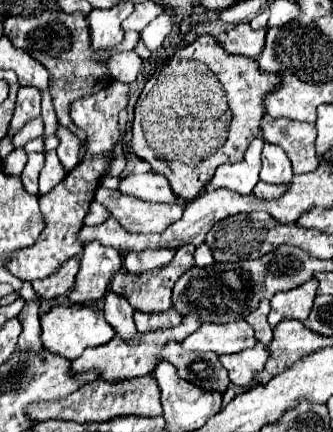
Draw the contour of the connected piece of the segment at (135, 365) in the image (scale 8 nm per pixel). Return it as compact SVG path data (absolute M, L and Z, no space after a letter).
M188 313L188 315L182 315L182 323L178 327L168 327L168 329L158 329L158 331L146 331L146 333L136 333L132 335L130 339L122 339L122 337L114 337L110 343L106 345L100 345L100 347L92 347L92 349L86 349L76 361L72 361L72 371L74 373L82 373L82 371L88 371L88 369L102 369L102 375L100 379L106 379L106 381L124 381L124 379L132 379L132 377L142 377L142 375L148 375L152 373L152 365L156 361L156 355L158 351L170 341L182 341L184 337L188 337L190 333L194 333L198 327L202 325L202 321Z

